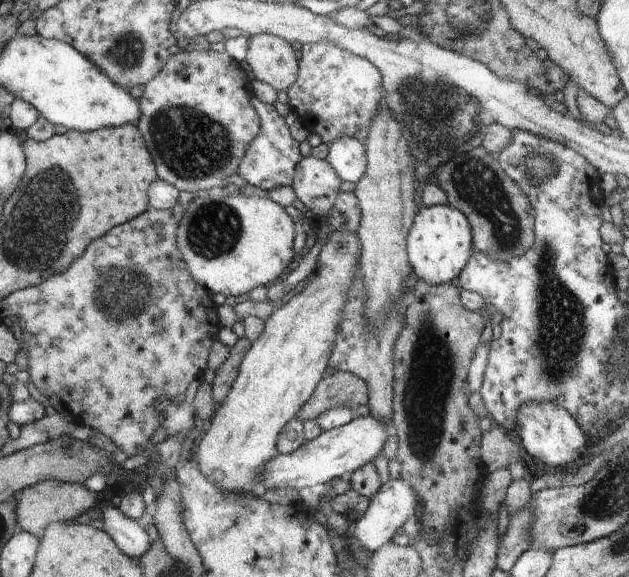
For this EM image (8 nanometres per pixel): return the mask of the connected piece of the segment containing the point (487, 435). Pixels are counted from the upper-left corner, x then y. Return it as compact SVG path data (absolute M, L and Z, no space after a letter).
M496 423L481 435L480 454L485 470L490 474L499 469L508 469L511 463L520 462L519 446L512 441L507 431Z

